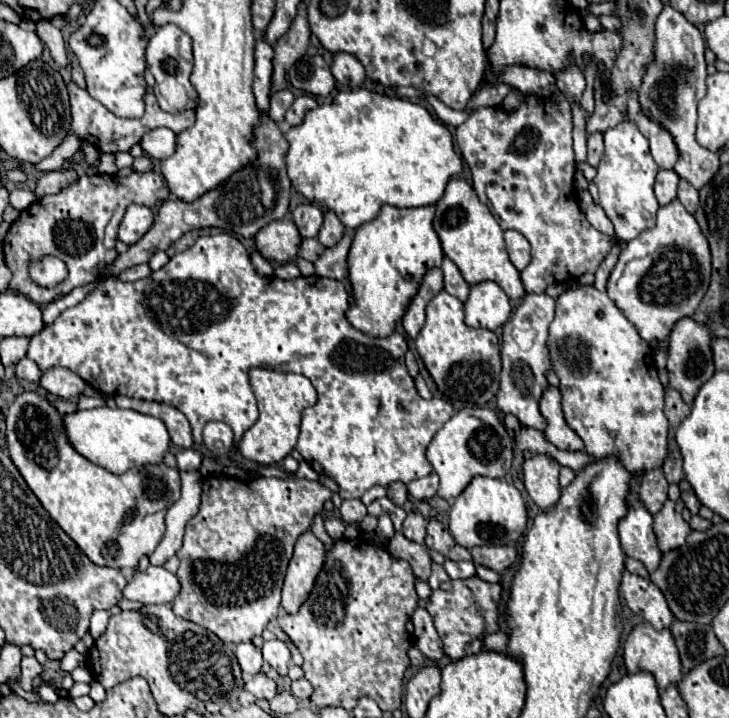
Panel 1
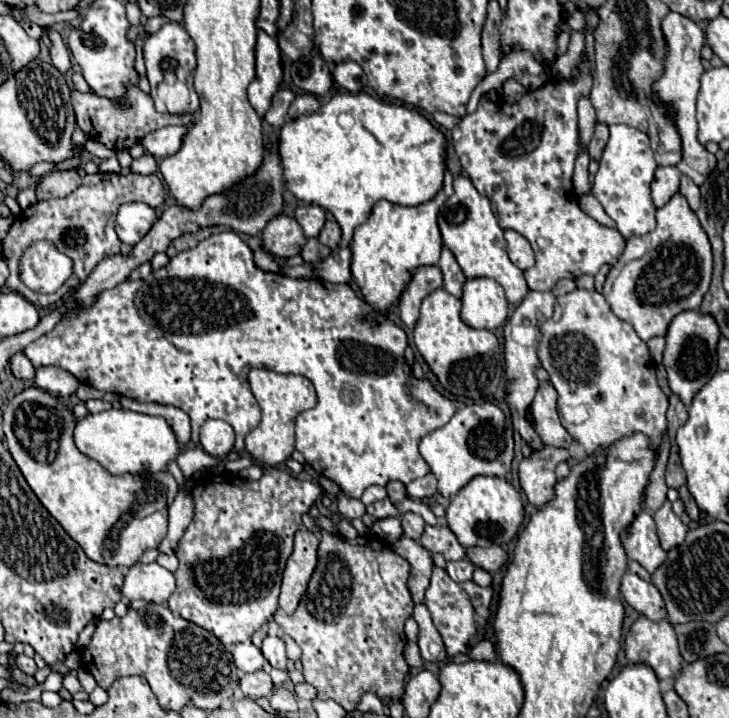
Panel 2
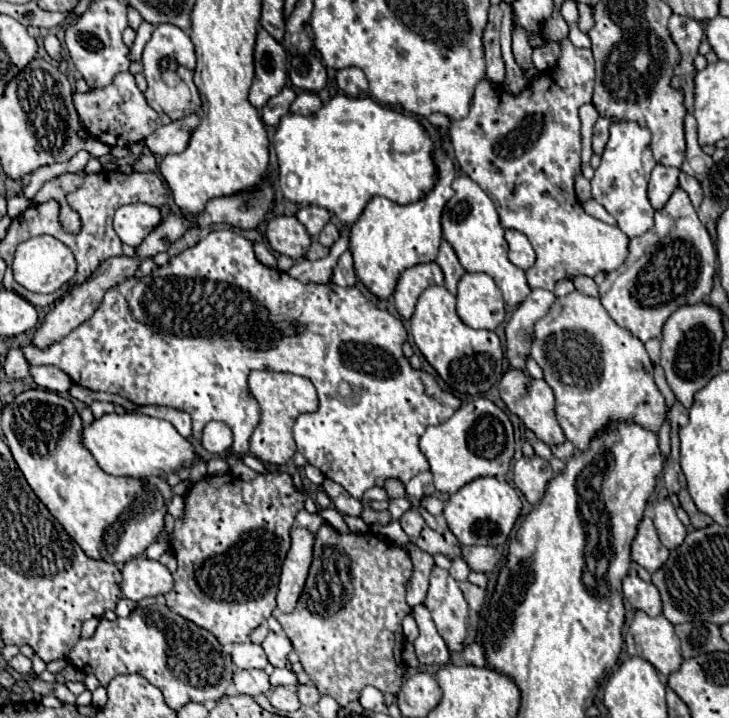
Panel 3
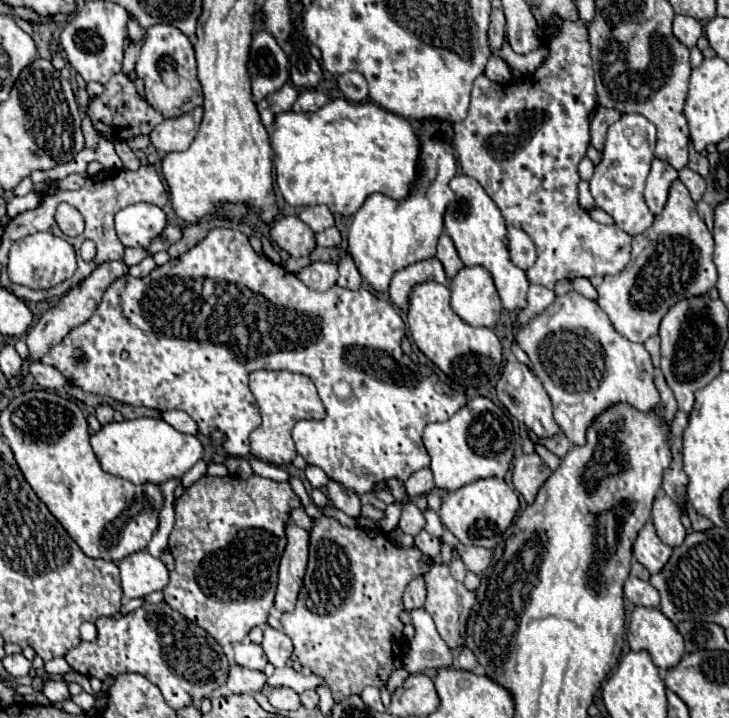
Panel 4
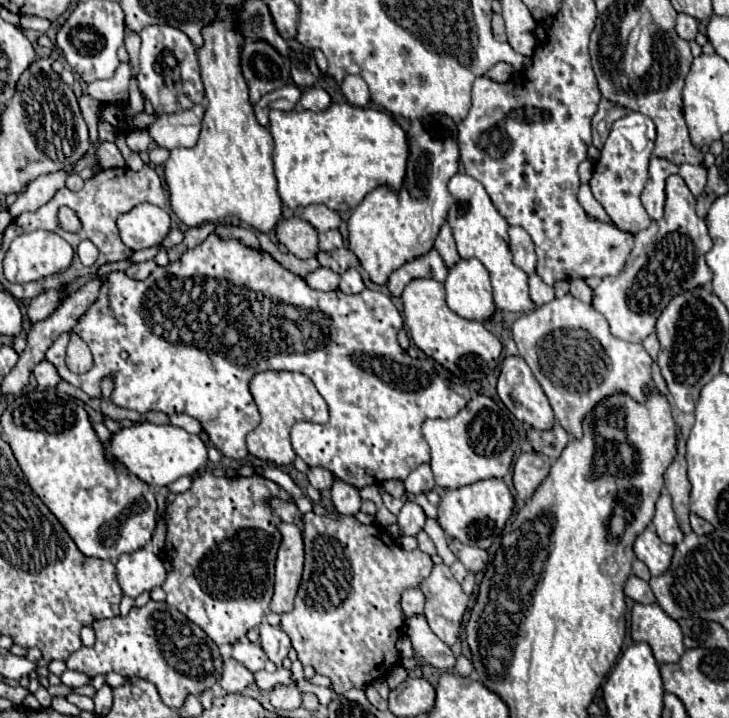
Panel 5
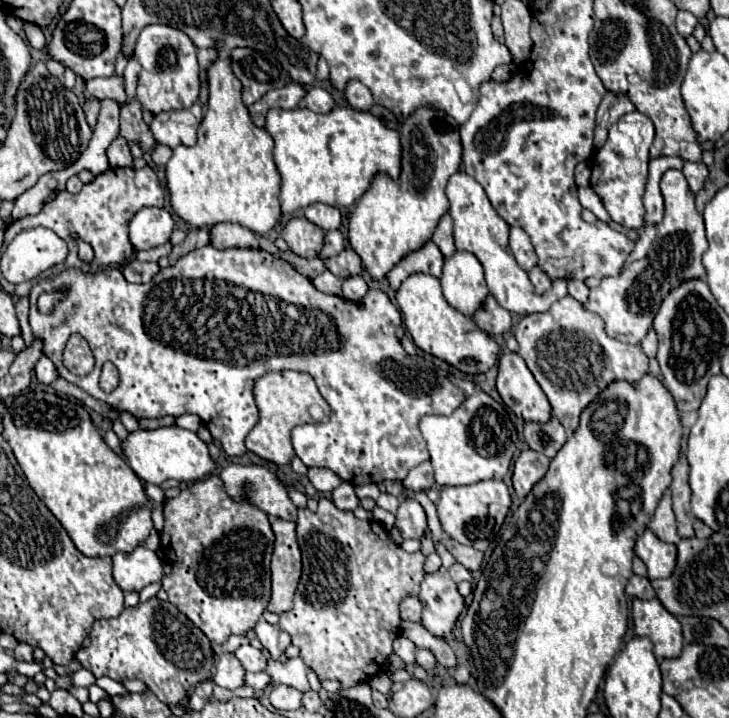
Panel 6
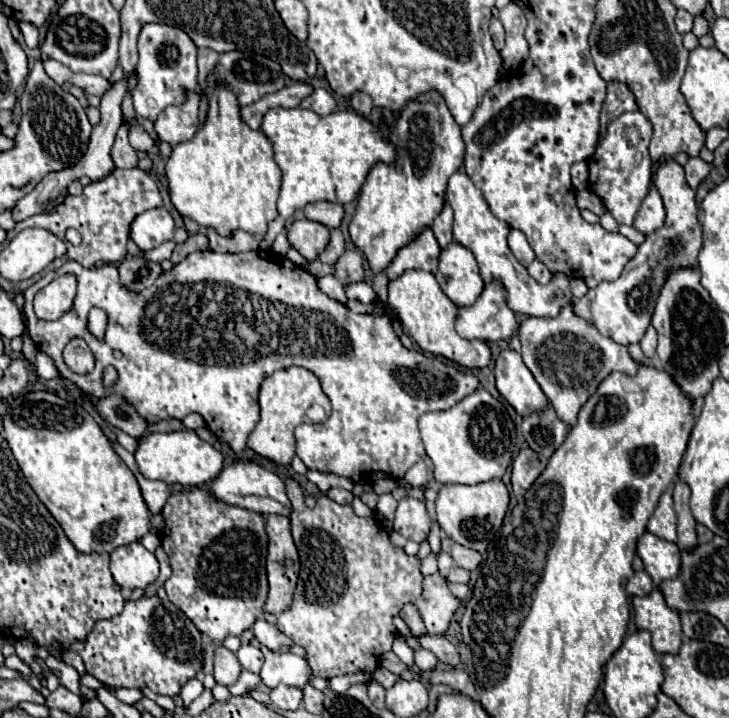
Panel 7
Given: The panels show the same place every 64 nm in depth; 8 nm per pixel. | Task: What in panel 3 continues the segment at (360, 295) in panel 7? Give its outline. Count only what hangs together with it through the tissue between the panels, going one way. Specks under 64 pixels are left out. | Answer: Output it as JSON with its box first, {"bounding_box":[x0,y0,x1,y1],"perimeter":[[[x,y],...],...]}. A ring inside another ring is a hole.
{"bounding_box":[332,250,356,286],"perimeter":[[[346,250],[336,266],[334,266],[334,272],[332,272],[332,282],[338,284],[338,286],[354,286],[356,284],[356,274],[354,274],[354,268],[352,268],[352,252]]]}

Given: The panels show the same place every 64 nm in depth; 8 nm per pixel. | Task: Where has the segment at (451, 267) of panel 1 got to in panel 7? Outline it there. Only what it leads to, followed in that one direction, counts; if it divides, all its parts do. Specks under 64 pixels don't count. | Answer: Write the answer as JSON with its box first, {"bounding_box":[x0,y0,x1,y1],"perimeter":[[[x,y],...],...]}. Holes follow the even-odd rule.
{"bounding_box":[432,204,452,248],"perimeter":[[[446,204],[440,216],[432,224],[432,232],[440,244],[440,248],[448,246],[452,242],[452,208]]]}

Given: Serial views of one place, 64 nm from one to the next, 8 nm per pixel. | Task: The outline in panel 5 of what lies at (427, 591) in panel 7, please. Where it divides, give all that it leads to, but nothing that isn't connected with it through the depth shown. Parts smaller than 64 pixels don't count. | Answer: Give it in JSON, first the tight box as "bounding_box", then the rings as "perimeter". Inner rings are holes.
{"bounding_box":[420,564,462,646],"perimeter":[[[438,564],[430,576],[424,578],[420,588],[426,596],[424,616],[432,632],[448,646],[454,646],[462,624],[462,586],[446,564]]]}

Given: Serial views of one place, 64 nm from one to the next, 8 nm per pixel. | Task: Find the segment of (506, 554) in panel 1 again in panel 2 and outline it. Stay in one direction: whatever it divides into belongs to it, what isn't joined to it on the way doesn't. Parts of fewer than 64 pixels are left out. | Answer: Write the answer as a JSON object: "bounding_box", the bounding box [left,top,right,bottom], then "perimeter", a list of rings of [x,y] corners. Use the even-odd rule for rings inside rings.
{"bounding_box":[466,546,508,572],"perimeter":[[[488,546],[488,548],[466,548],[466,554],[474,566],[480,566],[488,572],[500,570],[508,562],[508,552],[500,546]]]}

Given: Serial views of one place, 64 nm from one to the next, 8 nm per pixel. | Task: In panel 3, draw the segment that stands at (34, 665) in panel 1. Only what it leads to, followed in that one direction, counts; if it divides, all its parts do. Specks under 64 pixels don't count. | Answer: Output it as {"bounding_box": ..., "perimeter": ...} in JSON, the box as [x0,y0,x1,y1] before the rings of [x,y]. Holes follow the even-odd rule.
{"bounding_box":[10,654,32,676],"perimeter":[[[16,654],[16,656],[10,660],[10,666],[14,666],[22,676],[26,676],[26,674],[32,672],[32,662],[30,662],[26,656],[22,656],[22,654]]]}

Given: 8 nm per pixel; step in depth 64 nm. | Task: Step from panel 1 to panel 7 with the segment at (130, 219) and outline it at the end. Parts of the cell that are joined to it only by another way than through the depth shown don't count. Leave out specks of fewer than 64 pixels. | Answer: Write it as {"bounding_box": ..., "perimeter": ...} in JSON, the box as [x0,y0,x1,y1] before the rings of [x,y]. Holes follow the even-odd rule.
{"bounding_box":[130,208,174,250],"perimeter":[[[152,208],[138,214],[130,226],[130,238],[140,250],[152,250],[166,240],[172,240],[174,220],[168,210]]]}

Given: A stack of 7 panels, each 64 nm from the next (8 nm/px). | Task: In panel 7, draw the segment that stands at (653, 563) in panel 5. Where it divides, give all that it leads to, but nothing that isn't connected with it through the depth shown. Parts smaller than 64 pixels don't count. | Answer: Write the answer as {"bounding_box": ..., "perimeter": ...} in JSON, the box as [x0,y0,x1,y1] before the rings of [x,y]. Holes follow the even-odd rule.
{"bounding_box":[638,532,680,584],"perimeter":[[[644,532],[638,540],[638,556],[644,562],[644,570],[652,576],[654,584],[676,578],[680,570],[680,548],[650,532]]]}

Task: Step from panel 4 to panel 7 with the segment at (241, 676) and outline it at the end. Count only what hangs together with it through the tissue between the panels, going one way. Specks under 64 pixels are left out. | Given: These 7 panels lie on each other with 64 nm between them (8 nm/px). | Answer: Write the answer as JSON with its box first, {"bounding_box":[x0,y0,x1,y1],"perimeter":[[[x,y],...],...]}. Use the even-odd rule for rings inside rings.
{"bounding_box":[214,646,242,686],"perimeter":[[[220,646],[214,658],[214,680],[222,686],[232,686],[240,678],[240,672],[242,672],[242,666],[236,654]]]}

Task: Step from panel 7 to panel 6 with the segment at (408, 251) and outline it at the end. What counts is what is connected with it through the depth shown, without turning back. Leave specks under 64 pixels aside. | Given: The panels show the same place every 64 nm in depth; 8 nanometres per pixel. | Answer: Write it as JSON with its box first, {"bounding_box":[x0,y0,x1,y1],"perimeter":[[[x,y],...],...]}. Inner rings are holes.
{"bounding_box":[388,242,444,290],"perimeter":[[[428,242],[424,244],[422,250],[416,250],[406,258],[402,258],[400,264],[388,272],[388,282],[392,290],[398,290],[400,282],[404,282],[404,278],[408,278],[410,274],[432,274],[440,278],[442,268],[444,268],[444,256],[440,254],[434,242]]]}

